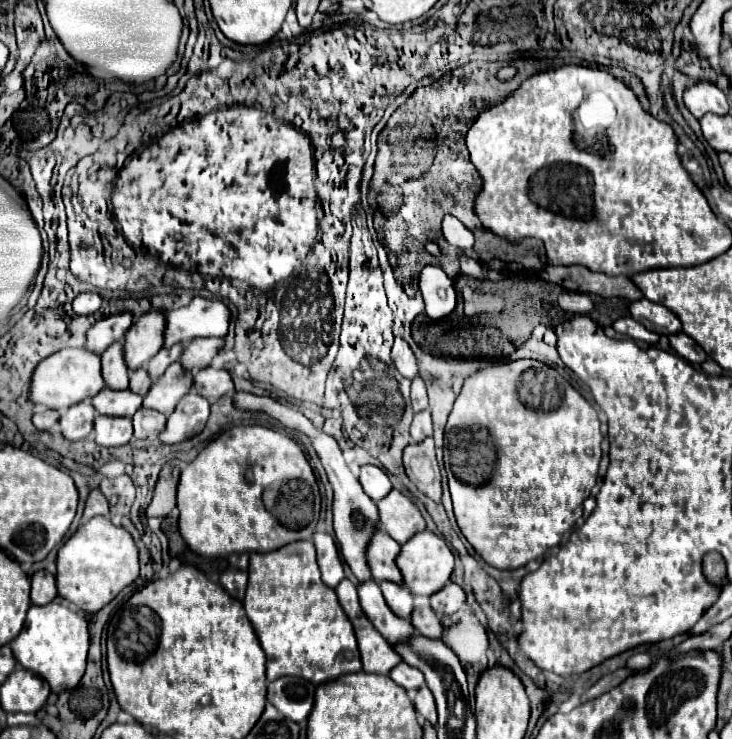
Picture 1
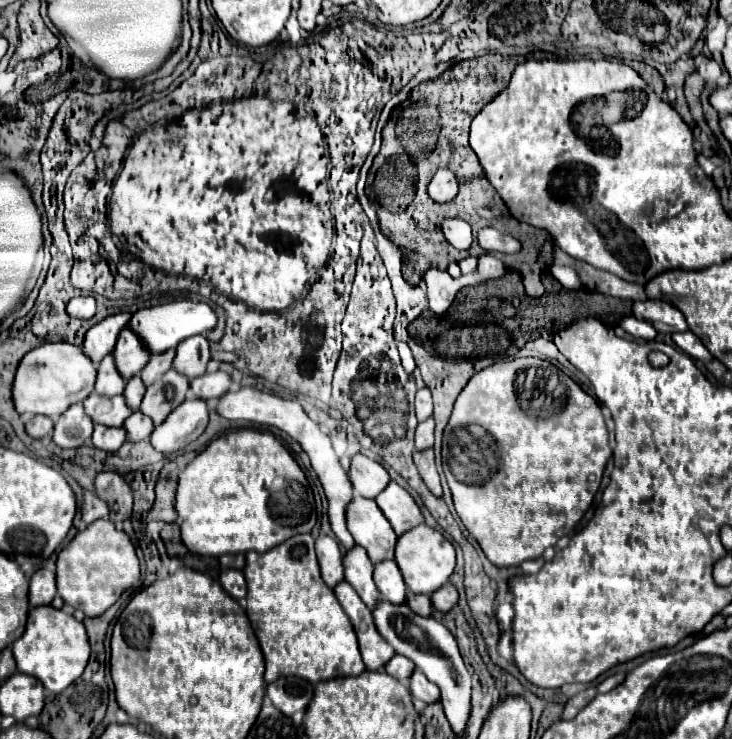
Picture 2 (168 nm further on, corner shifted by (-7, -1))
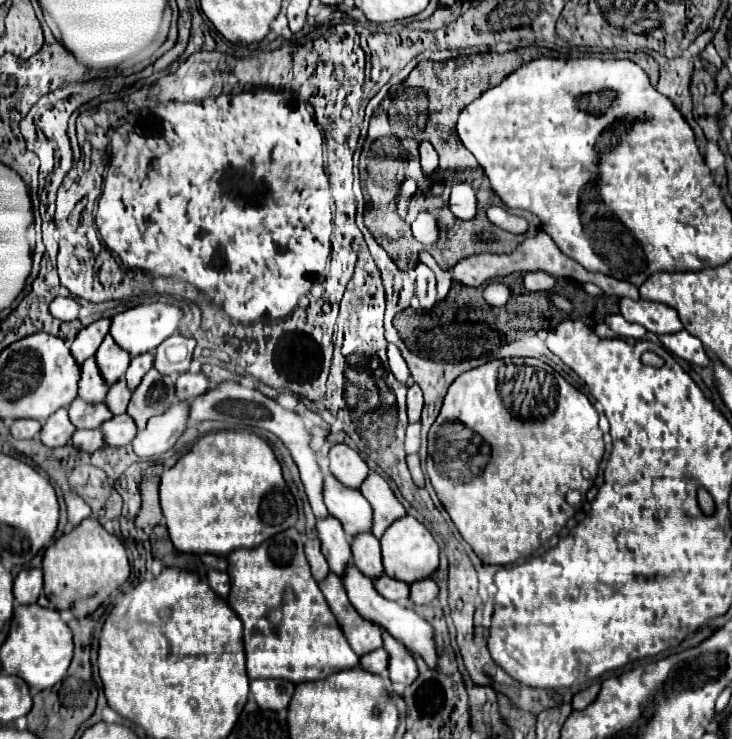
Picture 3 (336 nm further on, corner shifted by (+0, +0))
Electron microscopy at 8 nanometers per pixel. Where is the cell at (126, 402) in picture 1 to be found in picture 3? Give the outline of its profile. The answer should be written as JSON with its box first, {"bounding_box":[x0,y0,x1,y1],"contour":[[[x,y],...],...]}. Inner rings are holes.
{"bounding_box":[69,399,113,429],"contour":[[[75,399],[69,407],[69,419],[77,429],[99,429],[101,423],[111,419],[113,413],[109,411],[107,403],[85,403],[83,399]]]}

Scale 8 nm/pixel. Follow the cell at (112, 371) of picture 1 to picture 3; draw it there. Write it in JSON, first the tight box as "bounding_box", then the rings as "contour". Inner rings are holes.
{"bounding_box":[79,359,109,403],"contour":[[[87,359],[81,365],[81,381],[79,381],[79,397],[87,403],[99,403],[105,399],[109,385],[101,379],[101,371],[95,359]]]}

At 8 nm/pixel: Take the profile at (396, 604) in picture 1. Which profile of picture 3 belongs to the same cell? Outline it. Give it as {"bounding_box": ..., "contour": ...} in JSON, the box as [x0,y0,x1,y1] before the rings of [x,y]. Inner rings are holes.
{"bounding_box":[351,533,383,579],"contour":[[[363,533],[353,537],[351,543],[353,549],[353,565],[367,575],[369,579],[377,579],[377,575],[383,575],[383,561],[381,561],[381,547],[379,539],[371,533]]]}

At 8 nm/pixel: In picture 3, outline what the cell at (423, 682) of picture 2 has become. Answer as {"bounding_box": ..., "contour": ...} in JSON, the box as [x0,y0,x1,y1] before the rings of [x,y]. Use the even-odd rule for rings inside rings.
{"bounding_box":[383,631,417,685],"contour":[[[383,631],[383,647],[389,653],[389,677],[393,683],[409,685],[413,679],[417,679],[417,663],[413,655],[391,635]]]}

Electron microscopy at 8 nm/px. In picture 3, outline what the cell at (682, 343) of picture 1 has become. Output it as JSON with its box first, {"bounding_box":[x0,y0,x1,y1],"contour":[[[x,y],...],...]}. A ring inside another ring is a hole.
{"bounding_box":[659,329,709,367],"contour":[[[685,329],[679,331],[679,333],[673,333],[673,335],[661,335],[659,341],[677,357],[689,361],[689,363],[695,363],[695,365],[701,365],[701,367],[707,367],[709,365],[709,355],[705,351],[705,347],[701,345],[699,339],[695,339],[693,335],[689,335]]]}

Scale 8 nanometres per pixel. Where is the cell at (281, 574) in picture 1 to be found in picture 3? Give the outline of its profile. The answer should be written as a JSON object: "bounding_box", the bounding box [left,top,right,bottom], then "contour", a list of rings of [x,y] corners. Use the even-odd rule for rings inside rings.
{"bounding_box":[227,529,359,683],"contour":[[[287,529],[261,543],[255,549],[237,549],[229,557],[231,593],[227,603],[239,615],[245,625],[245,653],[247,653],[247,675],[249,679],[287,679],[293,683],[325,679],[343,669],[359,665],[359,657],[349,647],[335,615],[329,611],[325,597],[311,575],[309,563],[303,551],[303,537],[297,529]]]}

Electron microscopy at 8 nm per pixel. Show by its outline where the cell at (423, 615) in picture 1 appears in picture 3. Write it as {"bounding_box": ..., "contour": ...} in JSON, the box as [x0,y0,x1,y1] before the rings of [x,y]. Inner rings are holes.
{"bounding_box":[375,575,409,603],"contour":[[[383,575],[381,579],[375,581],[375,589],[381,591],[381,595],[389,601],[397,601],[397,603],[409,603],[409,585],[395,581],[387,575]]]}

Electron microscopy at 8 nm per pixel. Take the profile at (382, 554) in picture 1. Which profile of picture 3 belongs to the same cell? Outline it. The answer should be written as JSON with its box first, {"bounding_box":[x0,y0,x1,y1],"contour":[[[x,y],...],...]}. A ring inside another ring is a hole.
{"bounding_box":[323,473,373,537],"contour":[[[327,473],[323,497],[329,513],[341,521],[347,537],[361,535],[361,531],[373,531],[373,511],[359,489],[349,489]]]}

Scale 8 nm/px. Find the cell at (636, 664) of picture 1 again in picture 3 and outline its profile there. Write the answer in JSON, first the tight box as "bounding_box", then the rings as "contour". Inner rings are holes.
{"bounding_box":[573,683,601,709],"contour":[[[591,683],[587,689],[575,693],[575,695],[573,695],[573,709],[583,709],[585,705],[593,703],[593,699],[597,697],[599,687],[601,687],[601,683]]]}

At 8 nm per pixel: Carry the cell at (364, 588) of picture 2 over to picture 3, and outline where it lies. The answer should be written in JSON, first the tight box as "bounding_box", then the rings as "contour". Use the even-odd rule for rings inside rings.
{"bounding_box":[317,517,353,575],"contour":[[[335,517],[317,519],[317,537],[321,539],[323,555],[335,575],[345,575],[345,567],[351,563],[353,553],[349,551],[349,539]]]}

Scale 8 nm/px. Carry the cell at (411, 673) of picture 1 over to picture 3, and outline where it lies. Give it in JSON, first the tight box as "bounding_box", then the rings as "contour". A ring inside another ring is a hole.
{"bounding_box":[359,649,389,675],"contour":[[[375,649],[373,653],[361,657],[359,667],[363,667],[363,669],[369,671],[369,673],[379,673],[379,675],[381,675],[381,673],[385,673],[387,667],[389,667],[389,655],[387,655],[385,649]]]}

